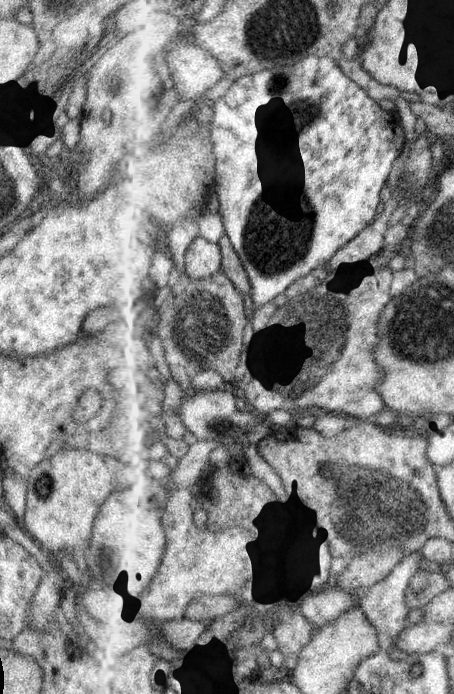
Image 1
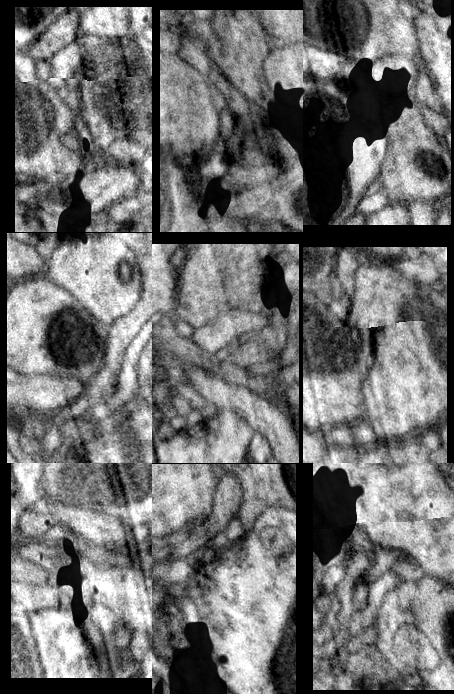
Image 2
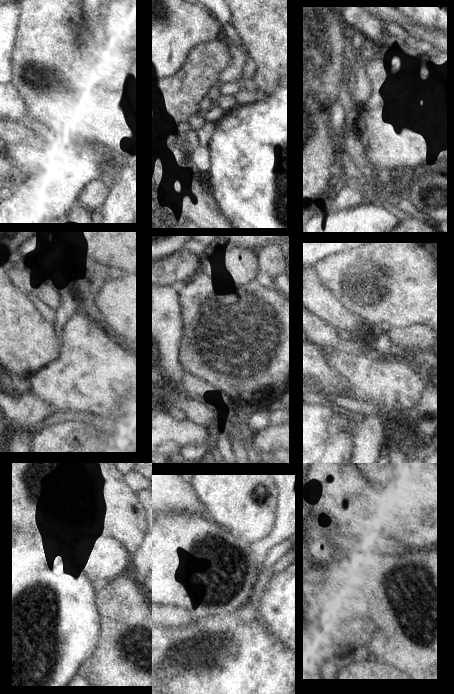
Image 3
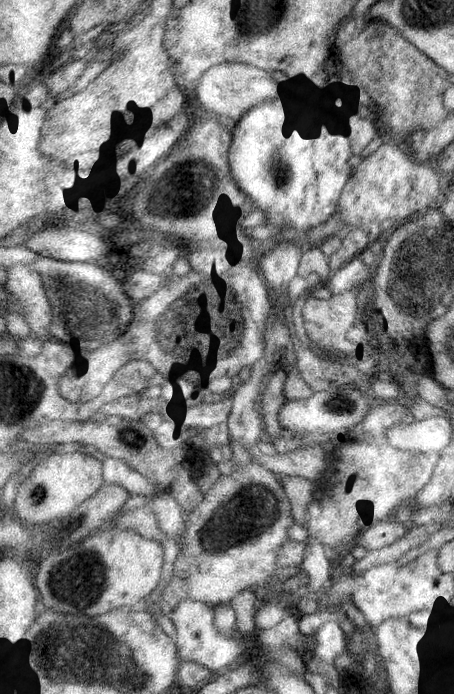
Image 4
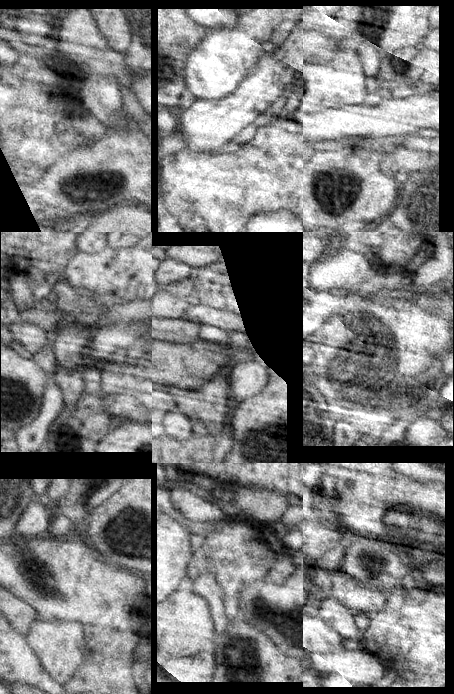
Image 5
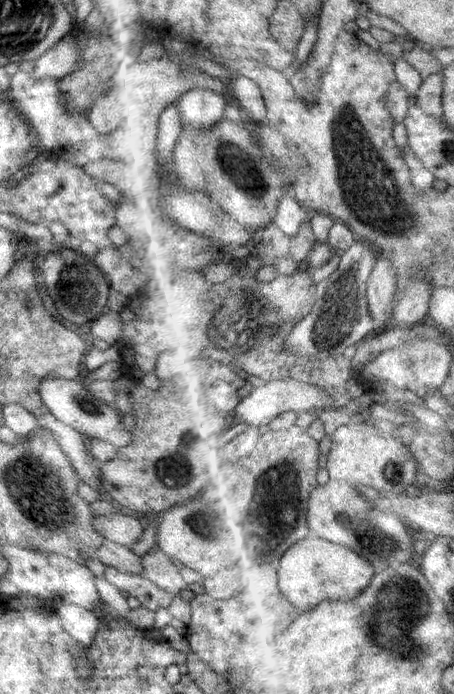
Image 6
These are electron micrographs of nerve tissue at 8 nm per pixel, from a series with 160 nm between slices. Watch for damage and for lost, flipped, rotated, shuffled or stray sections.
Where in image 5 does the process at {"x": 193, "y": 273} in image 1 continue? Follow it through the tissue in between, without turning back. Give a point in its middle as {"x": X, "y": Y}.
{"x": 423, "y": 432}

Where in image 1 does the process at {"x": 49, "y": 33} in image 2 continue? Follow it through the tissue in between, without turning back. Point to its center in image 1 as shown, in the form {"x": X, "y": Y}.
{"x": 230, "y": 265}

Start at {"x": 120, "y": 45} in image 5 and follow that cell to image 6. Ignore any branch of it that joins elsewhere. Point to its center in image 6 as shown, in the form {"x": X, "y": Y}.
{"x": 381, "y": 284}

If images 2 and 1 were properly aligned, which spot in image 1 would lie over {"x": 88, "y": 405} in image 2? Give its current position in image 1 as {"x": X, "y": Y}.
{"x": 92, "y": 632}

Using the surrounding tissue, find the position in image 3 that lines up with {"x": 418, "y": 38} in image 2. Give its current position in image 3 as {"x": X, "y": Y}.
{"x": 135, "y": 514}

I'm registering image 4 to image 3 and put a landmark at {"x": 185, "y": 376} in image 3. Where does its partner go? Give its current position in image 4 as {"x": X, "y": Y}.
{"x": 249, "y": 360}

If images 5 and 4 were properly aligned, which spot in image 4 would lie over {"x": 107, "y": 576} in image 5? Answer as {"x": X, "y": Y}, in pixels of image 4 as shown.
{"x": 156, "y": 161}

